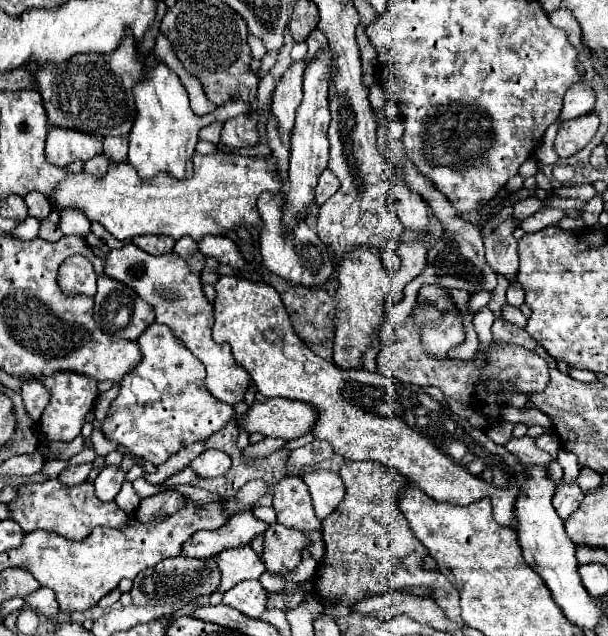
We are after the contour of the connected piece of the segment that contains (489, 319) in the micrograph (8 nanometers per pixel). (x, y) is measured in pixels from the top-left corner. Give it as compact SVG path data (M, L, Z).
M483 308L483 310L479 310L477 314L475 314L475 318L473 318L473 324L475 324L475 332L479 334L479 342L481 342L481 354L483 354L483 358L485 358L485 354L487 354L487 350L491 348L491 344L493 344L493 338L491 338L491 326L493 326L493 320L495 320L495 316L493 316L493 312L489 312L489 308Z

